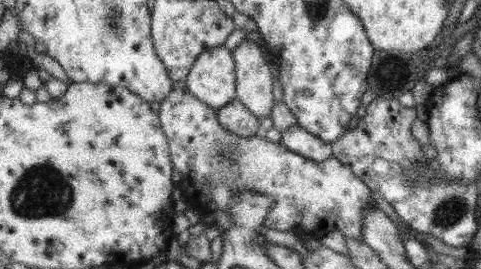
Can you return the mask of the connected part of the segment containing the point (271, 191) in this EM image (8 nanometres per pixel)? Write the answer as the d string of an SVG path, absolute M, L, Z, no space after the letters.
M185 87L183 90L172 90L160 103L158 118L165 136L168 138L169 153L173 168L180 173L179 188L184 194L189 207L198 211L200 221L205 216L212 217L216 224L216 209L222 209L229 215L229 205L235 202L235 197L244 190L250 190L266 194L273 199L269 215L265 217L263 225L280 231L293 230L299 232L307 226L313 230L321 230L326 233L334 230L340 231L346 238L354 238L363 242L361 225L363 224L363 213L376 204L371 198L371 189L352 173L352 170L341 161L331 157L326 161L314 161L302 155L290 151L280 142L270 142L266 138L254 135L242 137L228 131L218 124L217 109L210 108L200 101L193 93Z

